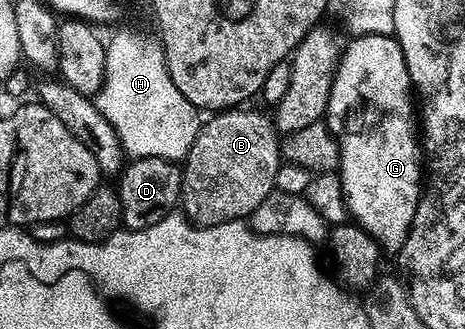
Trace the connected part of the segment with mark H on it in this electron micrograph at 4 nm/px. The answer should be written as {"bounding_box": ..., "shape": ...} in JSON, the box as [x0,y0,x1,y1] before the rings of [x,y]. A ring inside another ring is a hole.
{"bounding_box":[95,30,201,161],"shape":[[[131,30],[106,41],[104,84],[95,103],[116,130],[126,153],[134,159],[159,157],[182,161],[188,156],[201,125],[198,109],[171,81],[160,43]]]}

